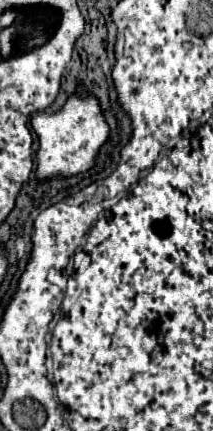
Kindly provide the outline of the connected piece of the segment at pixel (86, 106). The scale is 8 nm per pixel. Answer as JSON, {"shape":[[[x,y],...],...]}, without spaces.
{"shape":[[[83,91],[69,97],[59,113],[53,115],[35,113],[31,119],[31,127],[39,135],[37,179],[41,181],[51,179],[55,175],[75,175],[91,169],[99,147],[107,141],[109,135],[109,127],[101,115],[101,107],[97,99],[89,97]]]}

